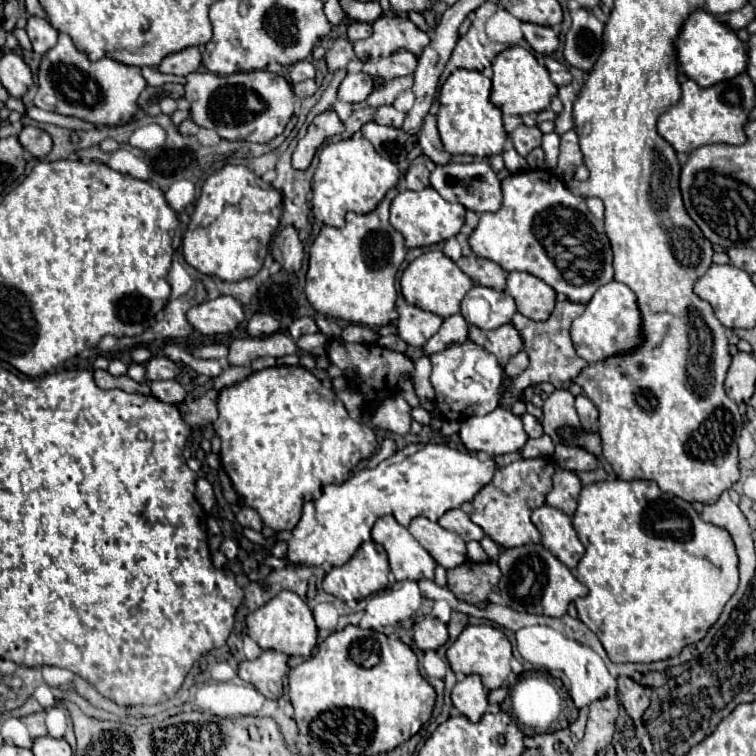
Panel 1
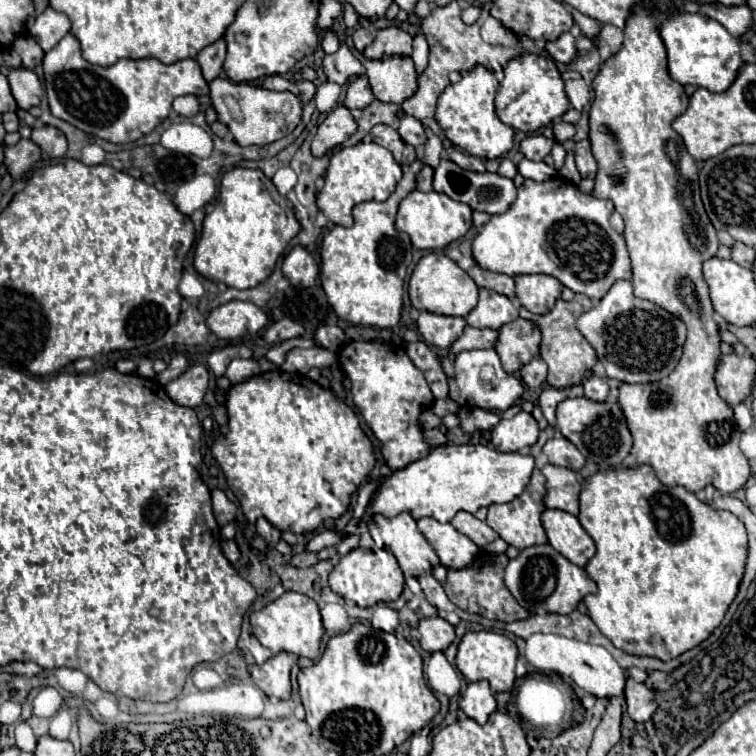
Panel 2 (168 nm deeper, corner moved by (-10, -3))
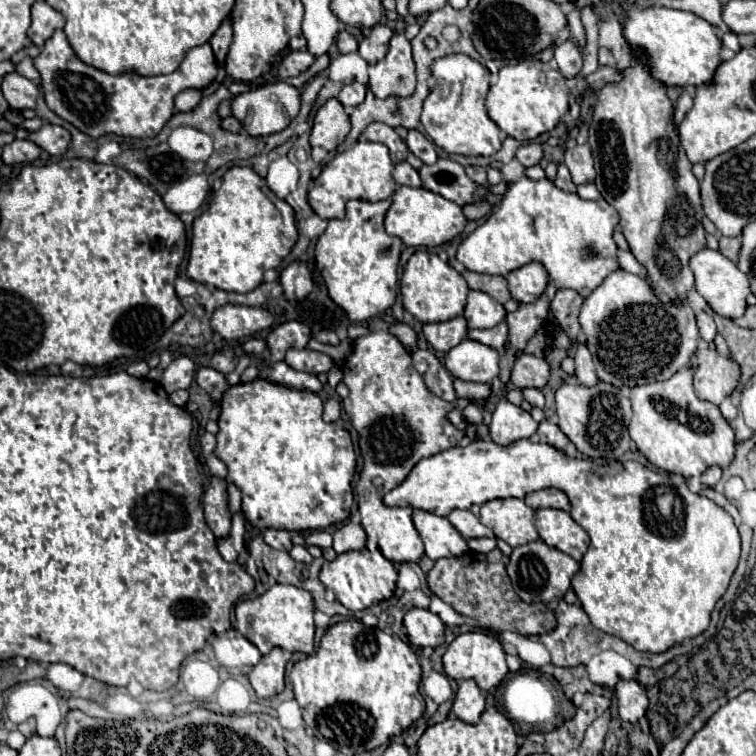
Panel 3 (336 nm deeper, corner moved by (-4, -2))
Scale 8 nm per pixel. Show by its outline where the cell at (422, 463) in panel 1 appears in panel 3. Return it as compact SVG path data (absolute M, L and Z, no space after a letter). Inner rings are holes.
M478 438L473 440L468 447L452 447L452 449L446 449L446 451L440 451L436 453L434 457L428 457L428 459L422 459L414 469L412 473L406 477L406 481L402 485L398 485L396 489L388 491L384 495L384 503L386 505L398 505L398 507L414 507L414 509L424 509L424 511L430 511L430 513L436 513L436 515L442 515L446 517L452 509L470 509L474 503L482 505L486 501L492 501L492 499L506 499L506 497L518 497L518 499L524 499L524 495L528 493L534 493L534 491L540 491L540 489L548 489L548 487L554 487L554 489L560 489L568 495L570 499L570 515L572 519L590 535L590 547L588 551L584 553L582 557L582 563L580 563L580 571L574 575L572 579L572 589L576 591L578 599L582 609L588 613L592 625L604 633L610 633L614 637L620 637L622 641L630 643L636 651L646 651L646 653L662 653L666 649L670 649L674 643L682 643L684 639L690 639L690 637L696 637L700 635L708 623L710 623L710 613L716 605L716 601L726 593L728 589L728 583L730 583L730 577L732 573L736 571L736 565L738 565L738 557L740 557L740 535L738 535L738 529L734 525L734 521L730 519L730 515L726 515L726 511L722 511L722 507L718 507L714 501L710 501L708 497L704 495L698 495L698 493L692 493L688 489L686 483L674 483L672 485L672 479L668 473L662 473L662 471L654 471L654 469L648 469L644 467L642 463L638 461L624 461L624 463L610 463L610 465L600 465L600 463L594 463L590 459L578 459L578 457L570 457L566 455L564 451L548 445L548 443L536 443L536 441L530 441L530 439L520 439L516 443L510 443L506 447L502 445L496 445L494 441L490 439ZM668 491L674 491L676 493L676 503L674 503L674 517L672 521L664 523L654 499L658 497L658 493L668 493Z

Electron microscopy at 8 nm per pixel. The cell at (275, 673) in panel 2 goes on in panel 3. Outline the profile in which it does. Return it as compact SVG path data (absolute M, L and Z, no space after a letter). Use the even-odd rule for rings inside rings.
M274 647L274 651L264 655L260 663L252 667L248 677L260 699L268 699L284 691L284 667L291 656L291 652Z

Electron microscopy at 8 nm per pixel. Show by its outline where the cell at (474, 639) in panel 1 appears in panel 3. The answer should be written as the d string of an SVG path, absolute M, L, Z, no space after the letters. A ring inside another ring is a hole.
M474 631L474 633L464 633L458 635L446 649L444 657L442 657L442 665L444 665L444 673L456 681L462 679L474 679L478 683L478 687L482 691L490 691L496 689L500 685L500 681L506 677L508 673L508 665L504 659L504 649L500 645L500 641L494 635L482 633L482 631Z

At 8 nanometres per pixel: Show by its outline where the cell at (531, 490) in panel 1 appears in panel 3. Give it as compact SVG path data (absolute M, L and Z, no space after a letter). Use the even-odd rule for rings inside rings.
M524 499L488 501L482 505L480 521L510 547L520 547L538 539L538 531L534 527L534 509L530 509Z

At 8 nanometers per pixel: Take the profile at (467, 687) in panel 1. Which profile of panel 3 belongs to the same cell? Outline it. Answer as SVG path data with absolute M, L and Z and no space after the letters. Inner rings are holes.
M466 679L460 681L456 697L454 697L454 707L452 711L456 713L458 719L462 719L464 723L472 723L476 725L480 721L480 715L484 711L484 695L478 689L474 679Z

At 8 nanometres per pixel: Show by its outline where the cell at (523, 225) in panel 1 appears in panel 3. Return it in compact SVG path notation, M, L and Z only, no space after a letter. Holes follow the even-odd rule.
M522 177L510 185L510 189L506 191L506 195L500 201L500 207L496 207L492 211L488 221L484 225L480 225L476 231L472 231L460 243L456 259L468 271L502 275L502 277L530 261L538 261L544 265L544 269L548 271L550 279L554 281L554 285L558 289L574 289L582 297L588 297L610 273L620 269L618 261L616 261L618 247L612 239L616 227L618 227L618 213L604 199L586 201L586 199L580 199L576 193L564 193L548 179L532 181L528 177Z

